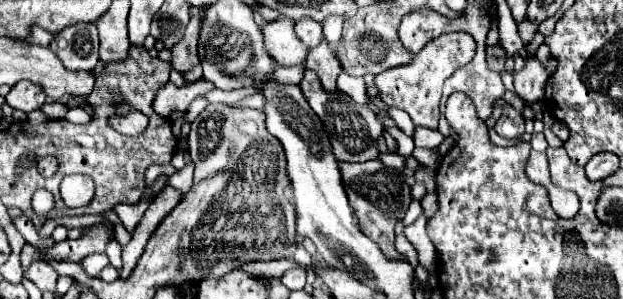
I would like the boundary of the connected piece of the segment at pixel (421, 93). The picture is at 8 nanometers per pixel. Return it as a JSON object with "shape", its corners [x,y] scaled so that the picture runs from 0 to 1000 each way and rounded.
{"shape":[[[714,110],[695,137],[689,137],[676,177],[657,217],[631,224],[618,244],[602,258],[602,298],[612,338],[624,358],[637,358],[657,378],[666,418],[701,431],[705,411],[705,338],[708,338],[708,291],[714,258],[727,251],[737,217],[746,217],[762,184],[762,130],[753,110]]]}

